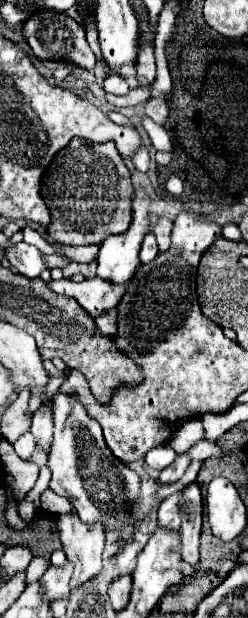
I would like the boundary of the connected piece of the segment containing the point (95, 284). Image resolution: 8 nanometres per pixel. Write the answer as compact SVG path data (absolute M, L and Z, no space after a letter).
M95 276L91 280L83 280L79 284L71 282L67 278L49 280L47 284L53 292L61 292L65 296L75 298L93 318L97 318L103 310L115 308L127 290L127 284L113 284L99 276Z

